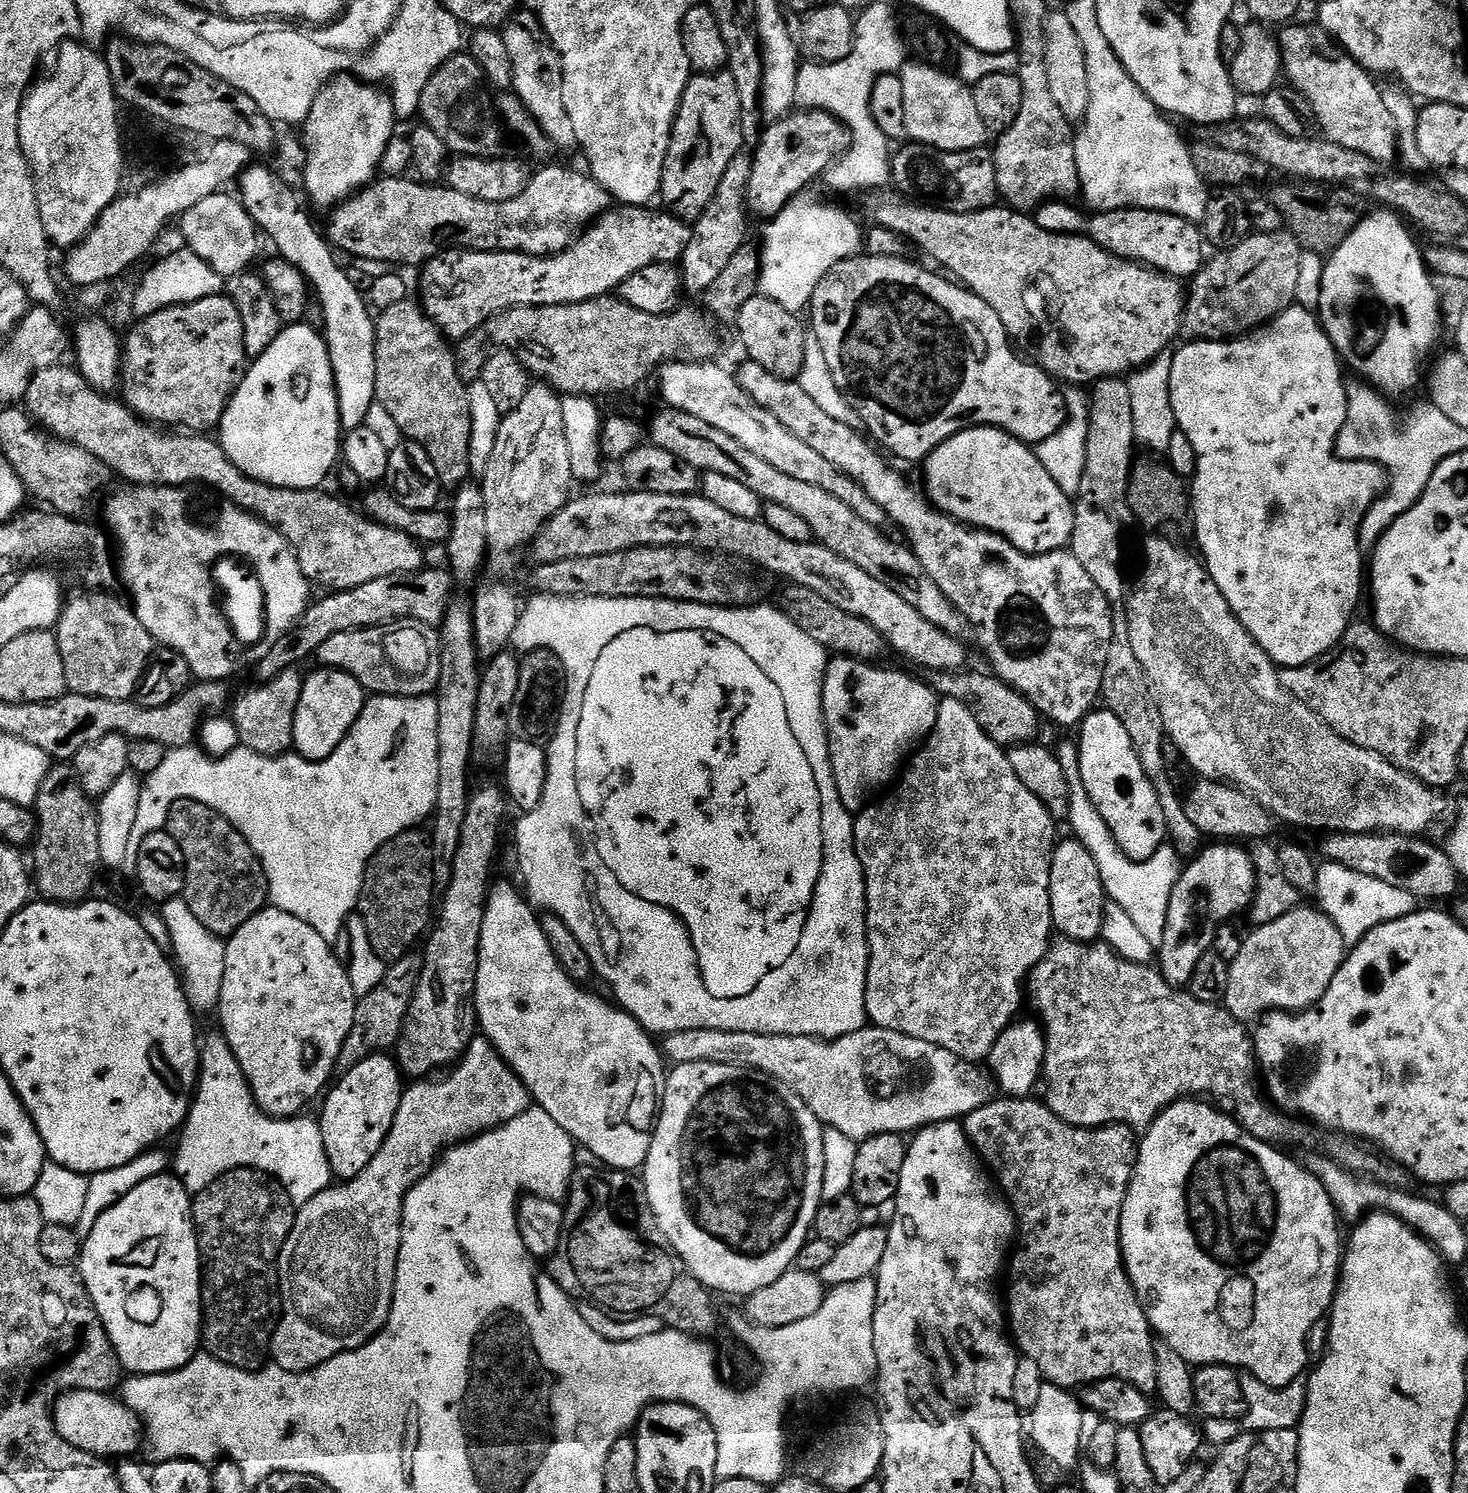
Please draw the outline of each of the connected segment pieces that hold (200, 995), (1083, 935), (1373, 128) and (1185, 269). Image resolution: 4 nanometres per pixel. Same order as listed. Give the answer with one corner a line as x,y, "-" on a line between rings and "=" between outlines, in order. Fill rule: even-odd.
184,898
163,901
164,924
176,951
175,963
179,971
184,971
183,991
188,993
188,1002
193,1009
217,1007
222,990
222,978
226,970
226,944
221,937
210,931
203,919
184,901
-
180,963
180,964
179,964
=
1075,838
1061,839
1054,849
1050,894
1054,929
1059,935
1064,934
1076,944
1093,943
1103,935
1104,904
1106,905
1104,883
1101,882
1097,863
1089,854
1088,848
=
1288,26
1283,29
1284,33
1279,33
1278,39
1280,41
1280,54
1282,57
1282,72
1286,77
1288,76
1288,80
1293,84
1294,87
1297,88
1298,91
1301,92
1302,95
1305,96
1306,99
1312,103
1312,112
1316,115
1316,120
1320,123
1320,128
1322,131
1323,139
1329,140
1330,142
1334,142
1338,146
1342,146
1346,150
1350,150
1351,152
1357,152
1358,154
1366,154
1370,157
1371,160
1377,160
1381,166
1388,166
1392,159
1396,156
1396,116
1394,113
1388,109
1388,104
1384,101
1384,96
1380,93
1379,88
1376,86
1373,73
1369,72
1367,68
1363,68
1361,64
1352,56
1349,56
1347,52
1344,51
1343,48
1340,47
1339,44
1336,43
1335,40
1332,39
1331,36
1328,35
1327,32
1321,30
1319,27
1316,28
1292,28
1296,26
=
1132,208
1118,212
1093,215
1087,231
1100,247
1124,260
1143,264
1165,276
1195,277
1206,263
1204,233
1193,221
1173,212
1151,212
1145,208

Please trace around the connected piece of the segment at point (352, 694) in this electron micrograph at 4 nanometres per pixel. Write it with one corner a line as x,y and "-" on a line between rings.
339,670
319,671
303,681
301,698
293,714
292,743
306,760
325,760
334,754
348,734
349,722
356,719
366,699
364,687
350,674

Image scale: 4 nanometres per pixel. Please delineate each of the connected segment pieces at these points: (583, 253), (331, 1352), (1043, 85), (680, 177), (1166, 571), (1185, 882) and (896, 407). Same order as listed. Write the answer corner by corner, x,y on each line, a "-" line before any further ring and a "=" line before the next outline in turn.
620,206
617,212
605,211
573,243
555,256
532,256
521,252
474,252
467,249
441,251
427,261
422,284
421,307
447,339
461,341
479,331
489,318
516,307
580,304
613,293
622,281
651,264
670,264
681,259
691,240
692,228
679,215
648,212
644,206
=
487,1038
479,1039
473,1039
465,1047
462,1059
447,1073
449,1076
446,1080
435,1084
435,1079
428,1078
423,1082
409,1083
412,1085
409,1088
407,1085
403,1089
400,1105
392,1123
392,1129
389,1130
388,1136
384,1140
384,1145
380,1147
378,1154
370,1162
370,1166
366,1166
366,1170
362,1170
362,1174
358,1174
350,1182
341,1183
339,1185
341,1188
331,1186
325,1189
324,1192
307,1197
301,1203
304,1205
301,1206
300,1213
294,1216
294,1219
291,1221
290,1231
285,1235
280,1245
280,1255
278,1257
278,1292
282,1297
282,1315
279,1317
278,1323
270,1336
270,1353
272,1352
273,1358
276,1359
273,1360
275,1367
281,1368
283,1372
310,1372
319,1364
325,1364
330,1358
334,1358
338,1354
355,1352
363,1348
373,1336
383,1329
388,1318
388,1311
392,1308
392,1290
396,1282
396,1261
400,1258
400,1246
402,1243
404,1202
408,1193
428,1175
430,1169
437,1163
438,1157
449,1146
455,1146
467,1141
469,1138
475,1137
481,1132
507,1124
515,1116
520,1116
533,1107
534,1101
532,1096
526,1090
526,1086
514,1074
512,1067
496,1053
496,1047
=
1020,44
1018,48
1020,55
1020,68
1016,70
1020,77
1020,85
1023,88
1023,102
1019,108
1018,118
1011,128
997,137
996,148
993,149
995,158
996,186
999,197
1007,207
1018,212
1030,214
1034,208
1043,205
1049,200
1072,200
1081,193
1082,185
1075,158
1075,148
1072,141
1071,123
1058,109
1050,93
1049,72
1044,57
1039,58
1036,54
1030,53
1027,47
=
721,70
715,74
696,74
688,81
688,86
683,96
683,107
679,109
679,117
683,119
683,125
687,131
697,131
697,144
691,145
687,149
686,158
680,162
680,171
676,176
672,175
667,179
666,190
670,198
667,207
673,213
681,213
683,203
690,202
695,198
704,196
706,192
716,192
716,188
724,179
728,167
732,164
732,159
740,152
740,147
745,147
742,130
742,106
740,105
738,86
732,80
727,71
=
1152,534
1147,537
1144,544
1144,569
1140,572
1140,582
1132,592
1132,597
1126,603
1129,622
1130,644
1134,648
1141,670
1144,673
1151,691
1156,691
1154,700
1160,703
1159,723
1166,733
1167,739
1176,743
1178,751
1184,755
1184,760
1208,782
1223,782
1239,788
1259,802
1259,804
1271,812
1277,821
1285,820
1292,828
1313,828
1323,834
1339,834
1342,832
1398,832
1402,836
1414,836
1417,838
1425,835
1431,824
1436,824
1448,812
1448,800
1437,789
1429,784
1424,784
1417,776
1410,776
1400,771
1391,759
1374,750
1366,750
1362,746
1354,746
1346,738
1342,738
1327,724
1318,714
1314,714
1302,702
1298,702
1291,695
1286,694
1282,687
1281,677
1275,667
1266,663
1266,657
1255,642
1249,643
1248,652
1240,645
1241,626
1230,610
1230,606
1224,600
1224,595
1213,582
1207,567
1195,555
1191,556
1184,548
1179,548
1174,539
1164,534
=
1222,842
1214,844
1214,847
1206,849
1189,867
1183,869
1181,876
1176,880
1174,890
1171,891
1171,902
1167,910
1166,930
1163,932
1163,942
1158,946
1158,970
1161,975
1168,975
1169,984
1181,989
1189,985
1192,976
1196,973
1198,962
1215,945
1215,937
1219,926
1222,924
1218,919
1219,907
1216,900
1224,897
1230,900
1251,901
1257,890
1257,874
1251,853
1242,850
1239,845
=
900,258
900,268
892,268
892,272
872,272
871,278
866,282
867,288
872,291
872,300
876,300
876,308
868,308
868,312
872,312
872,324
868,324
868,352
849,351
846,356
848,360
833,359
831,365
844,395
848,397
854,410
862,418
867,435
877,445
885,444
894,455
901,456
904,460
917,460
917,462
923,461
938,445
969,427
973,423
972,412
976,412
977,425
1000,428
1032,446
1057,435
1066,421
1066,400
1060,397
1060,392
1056,389
1059,388
1057,381
1041,368
1036,367
1035,363
1027,359
1019,360
1016,357
1017,349
1013,341
1002,326
998,314
994,314
994,310
985,300
978,298
959,283
948,280
943,280
942,277
935,276
934,273
927,272
916,264
911,264
908,258

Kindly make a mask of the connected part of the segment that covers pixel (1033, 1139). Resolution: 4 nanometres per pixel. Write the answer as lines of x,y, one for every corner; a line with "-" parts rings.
996,1098
987,1104
983,1104
978,1110
974,1110
963,1121
962,1127
967,1133
972,1148
978,1153
979,1159
989,1168
1000,1172
1000,1184
998,1188
1010,1203
1017,1221
1020,1221
1021,1236
1015,1245
1017,1252
1013,1260
1010,1272
1016,1276
1016,1284
1008,1288
1008,1304
1006,1302
1006,1316
1010,1321
1010,1332
1018,1345
1019,1351
1025,1357
1037,1363
1038,1370
1043,1379
1049,1384
1056,1384
1060,1388
1069,1390
1079,1389
1081,1386
1092,1385
1097,1380
1122,1379
1127,1383
1139,1385
1140,1376
1155,1373
1156,1371
1156,1346
1152,1325
1148,1323
1140,1299
1136,1291
1132,1289
1132,1280
1128,1277
1128,1270
1124,1266
1124,1258
1120,1250
1120,1215
1124,1205
1125,1186
1132,1181
1134,1167
1134,1140
1129,1135
1127,1124
1109,1124
1107,1128
1085,1130
1070,1126
1058,1118
1048,1108
1047,1103
1034,1100
1035,1098
1011,1099

